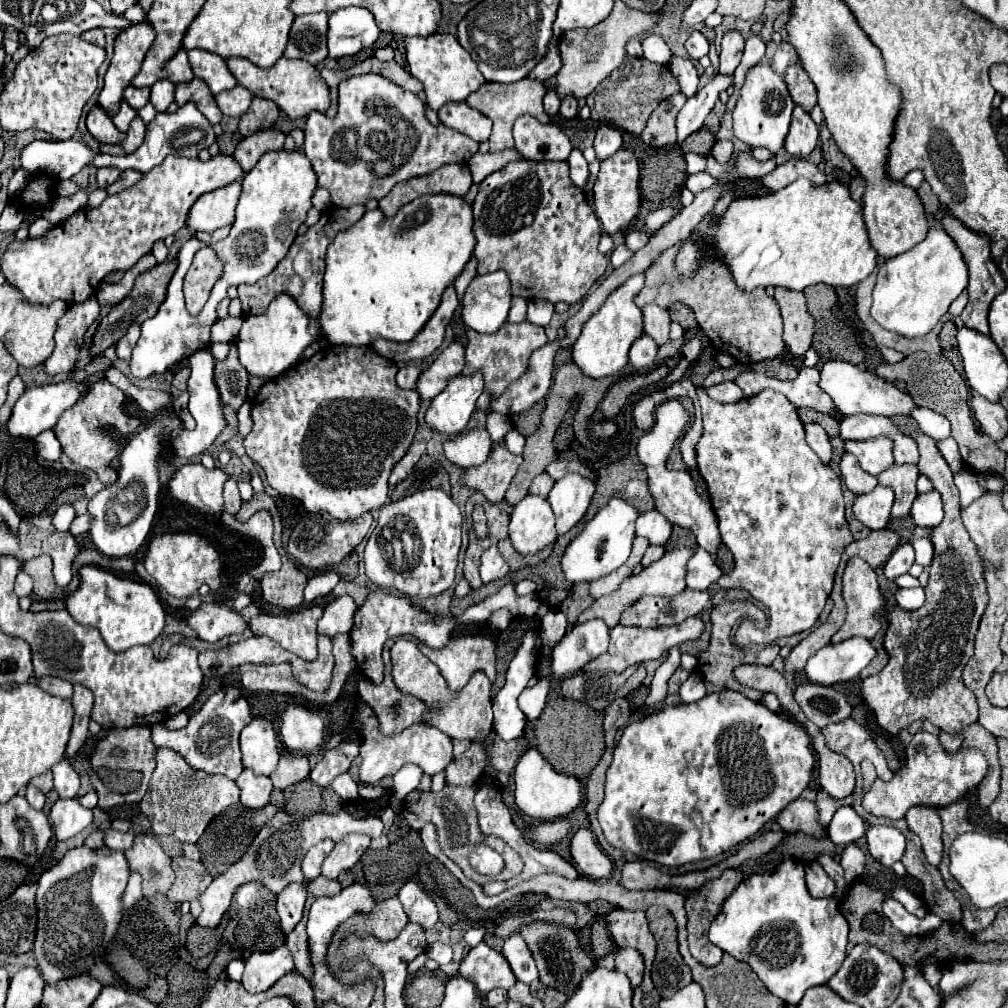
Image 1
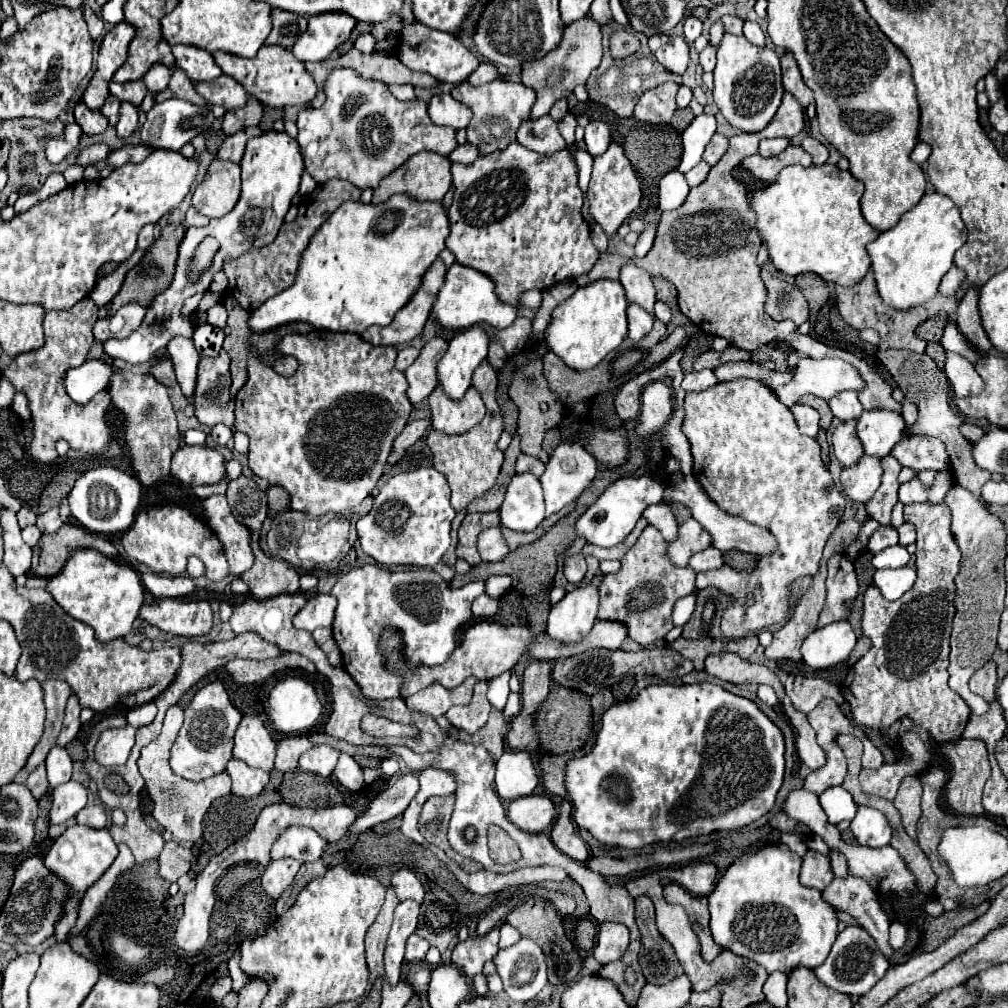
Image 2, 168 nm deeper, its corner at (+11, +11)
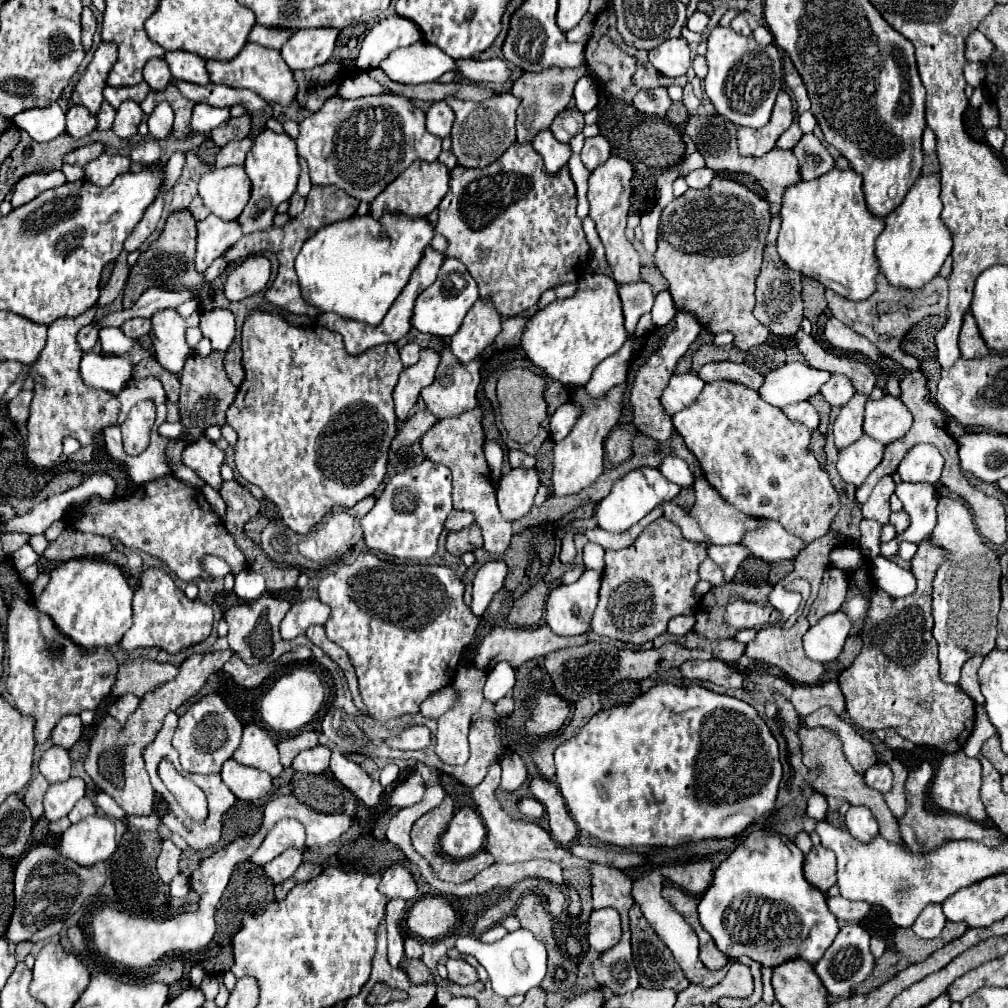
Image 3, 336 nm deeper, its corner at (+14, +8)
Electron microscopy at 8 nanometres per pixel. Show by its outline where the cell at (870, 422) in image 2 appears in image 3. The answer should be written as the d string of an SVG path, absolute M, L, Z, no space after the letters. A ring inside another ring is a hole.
M884 394L880 400L866 402L864 432L882 444L902 438L912 424L912 414L898 396Z

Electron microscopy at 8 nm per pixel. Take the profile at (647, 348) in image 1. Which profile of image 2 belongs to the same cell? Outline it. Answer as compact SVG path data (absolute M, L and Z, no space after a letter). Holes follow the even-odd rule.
M629 305L627 321L629 321L627 337L631 341L635 341L635 343L641 341L651 331L651 327L653 327L653 317L647 311L643 311L641 307L637 307L637 305Z

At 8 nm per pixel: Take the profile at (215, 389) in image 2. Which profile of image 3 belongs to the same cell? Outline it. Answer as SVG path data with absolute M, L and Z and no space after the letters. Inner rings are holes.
M210 352L208 356L200 356L200 354L192 354L188 356L186 364L184 364L184 372L180 374L180 422L184 426L184 434L178 440L168 442L168 460L170 460L170 468L176 470L182 464L180 452L194 440L198 440L208 426L222 426L226 422L226 410L230 408L230 404L236 398L238 388L228 380L226 372L224 372L224 352Z

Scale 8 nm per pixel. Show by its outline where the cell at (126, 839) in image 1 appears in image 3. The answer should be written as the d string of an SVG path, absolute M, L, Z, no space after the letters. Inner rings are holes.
M84 796L84 798L80 798L80 802L72 808L72 812L68 814L68 818L70 818L70 822L78 822L78 820L82 820L82 818L94 814L94 812L96 812L96 804L94 804L88 796Z

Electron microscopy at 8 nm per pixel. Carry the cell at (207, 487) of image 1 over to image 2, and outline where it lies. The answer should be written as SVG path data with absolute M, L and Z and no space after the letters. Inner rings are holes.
M181 445L171 459L171 475L189 487L213 485L225 477L225 459L217 449L205 445Z

